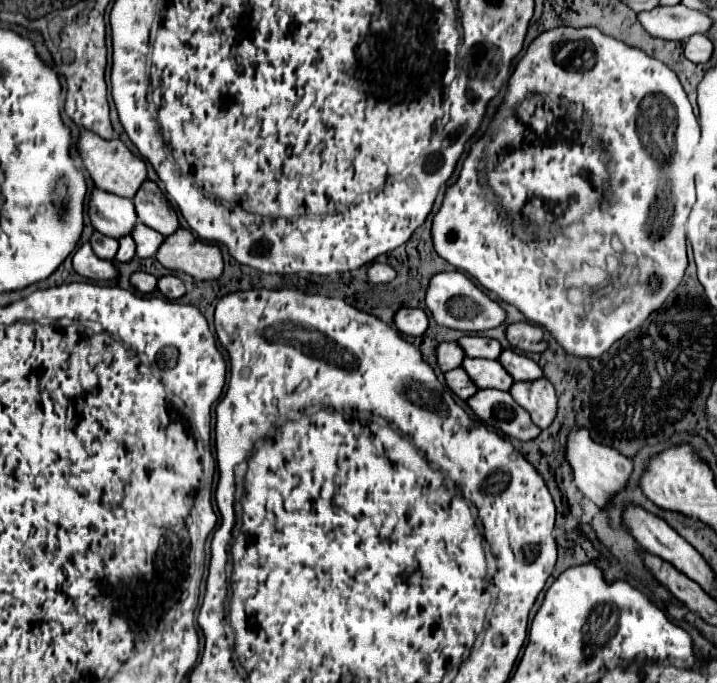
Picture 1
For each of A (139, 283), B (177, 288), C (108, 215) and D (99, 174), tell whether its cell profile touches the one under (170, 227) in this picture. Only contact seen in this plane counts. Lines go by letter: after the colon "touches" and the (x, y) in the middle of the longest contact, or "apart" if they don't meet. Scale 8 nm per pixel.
A: apart
B: apart
C: touches (135, 210)
D: touches (139, 188)

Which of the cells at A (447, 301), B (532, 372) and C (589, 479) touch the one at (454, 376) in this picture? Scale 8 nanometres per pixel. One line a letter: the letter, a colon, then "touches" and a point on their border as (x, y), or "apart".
A: apart
B: apart
C: apart

